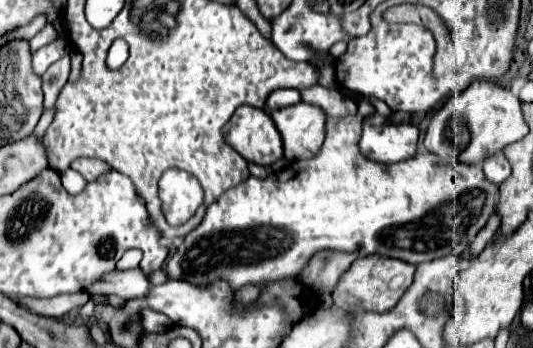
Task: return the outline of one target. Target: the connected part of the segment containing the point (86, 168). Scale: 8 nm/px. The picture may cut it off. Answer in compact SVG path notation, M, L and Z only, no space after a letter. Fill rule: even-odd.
M79 158L75 164L72 166L73 169L79 172L87 182L93 182L93 180L97 180L99 176L103 176L105 172L111 172L113 168L109 168L109 166L93 166L93 160L89 160L89 158Z

